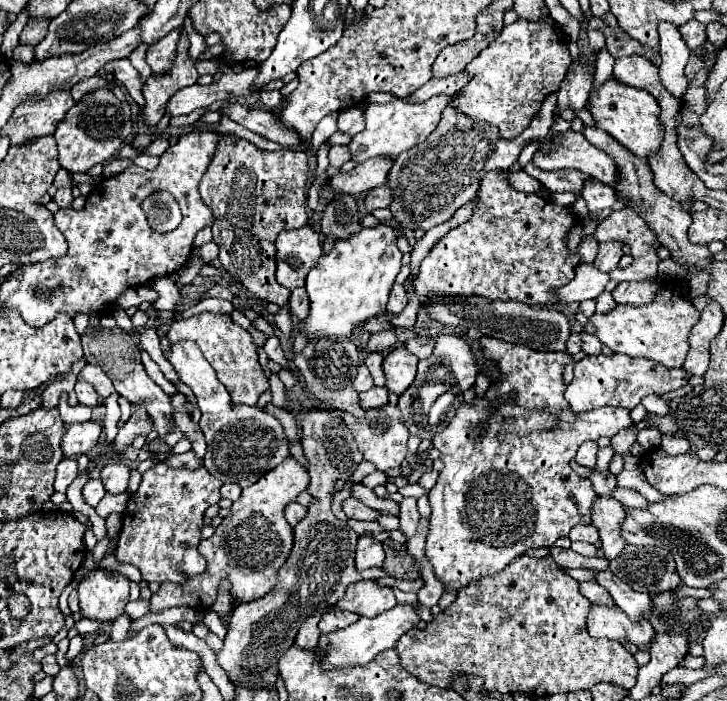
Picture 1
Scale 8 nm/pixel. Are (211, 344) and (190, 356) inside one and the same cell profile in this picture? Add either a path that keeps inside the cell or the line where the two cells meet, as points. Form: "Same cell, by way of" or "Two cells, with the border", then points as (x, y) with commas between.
Two cells, with the border (171, 345), (183, 341), (195, 342), (200, 347), (206, 360), (216, 371), (220, 382), (230, 392), (231, 401), (248, 406), (256, 405)

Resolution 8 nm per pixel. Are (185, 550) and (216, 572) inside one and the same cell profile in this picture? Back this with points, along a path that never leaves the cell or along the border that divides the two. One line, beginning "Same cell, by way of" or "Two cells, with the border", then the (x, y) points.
Two cells, with the border (159, 583), (170, 581), (183, 584), (190, 581), (190, 578), (204, 574), (207, 562), (197, 549), (201, 539)

